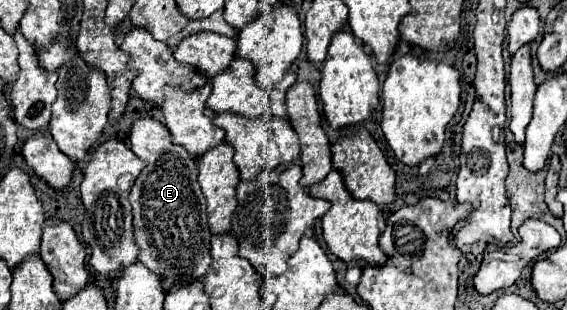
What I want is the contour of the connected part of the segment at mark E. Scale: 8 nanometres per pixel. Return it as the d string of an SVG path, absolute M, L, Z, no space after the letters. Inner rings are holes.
M140 116L132 124L128 140L130 140L132 152L146 164L130 190L130 204L134 212L134 240L136 240L136 246L140 248L138 260L148 270L164 276L164 282L162 282L164 290L168 290L168 286L176 282L186 280L178 276L196 276L202 280L212 258L210 258L210 230L206 224L206 198L198 184L198 168L194 158L188 154L188 150L184 150L182 146L176 146L170 138L168 128L162 122L154 120L152 116Z

